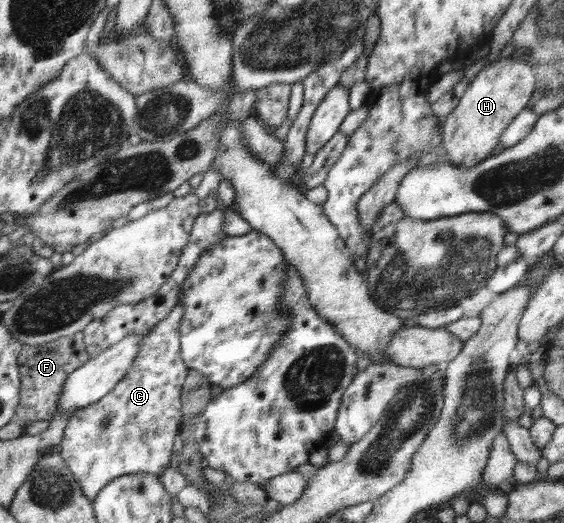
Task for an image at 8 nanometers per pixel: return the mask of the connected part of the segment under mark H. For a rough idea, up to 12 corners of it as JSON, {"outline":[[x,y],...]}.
{"outline":[[500,59],[469,81],[443,119],[447,162],[476,166],[492,154],[536,77]]}

